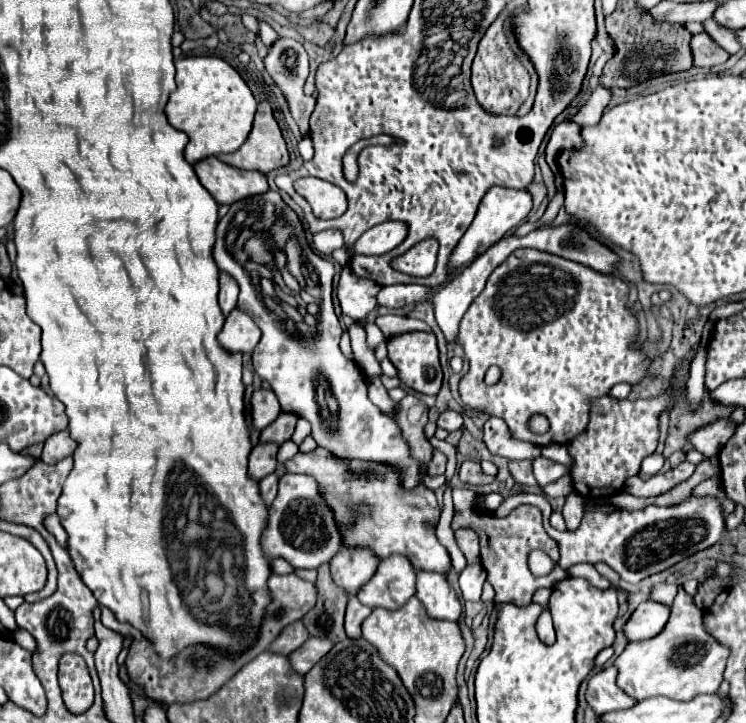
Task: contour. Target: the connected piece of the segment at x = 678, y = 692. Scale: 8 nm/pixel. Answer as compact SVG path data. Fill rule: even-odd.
M679 585L679 593L671 605L671 615L663 631L647 641L629 643L615 659L613 665L619 671L617 687L635 701L655 695L663 695L673 701L689 701L699 693L717 693L729 653L703 629L701 615L703 613L695 605L693 597Z

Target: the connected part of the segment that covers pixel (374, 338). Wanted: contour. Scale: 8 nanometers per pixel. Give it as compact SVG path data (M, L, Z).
M365 323L365 331L367 331L367 345L369 349L375 349L379 343L385 343L385 335L381 333L381 329L375 323Z

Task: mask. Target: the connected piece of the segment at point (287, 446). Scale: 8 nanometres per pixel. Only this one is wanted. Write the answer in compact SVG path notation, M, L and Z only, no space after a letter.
M289 439L289 441L285 441L285 443L279 447L279 453L277 453L277 463L279 463L279 465L283 465L283 463L285 463L287 459L291 459L297 451L299 451L297 443L293 443L291 439Z

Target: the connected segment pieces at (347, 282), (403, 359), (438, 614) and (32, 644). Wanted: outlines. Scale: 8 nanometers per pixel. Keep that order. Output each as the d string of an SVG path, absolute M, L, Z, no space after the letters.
M345 265L337 285L337 297L343 313L353 317L355 321L363 321L365 315L375 309L375 295L380 289L381 286L375 285L373 281L363 281L361 277L355 277L355 273L351 273L351 269Z
M413 331L413 333L399 335L399 337L391 337L387 341L387 351L389 351L389 361L395 365L401 383L425 395L436 396L438 394L442 386L443 372L439 365L439 351L437 351L437 341L433 333Z
M417 571L417 593L415 597L425 607L431 619L447 619L457 621L461 615L461 603L447 583L447 579L439 573Z
M18 628L17 631L13 632L13 640L24 649L27 649L31 654L35 653L37 649L37 643L34 637L26 630Z

